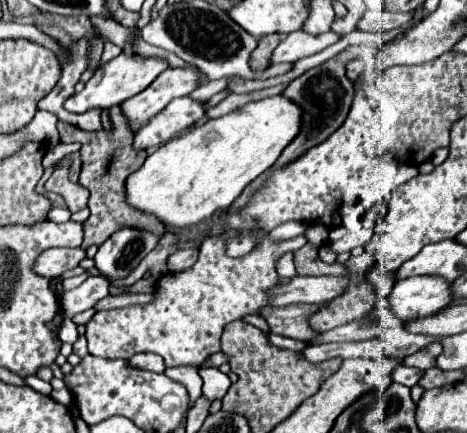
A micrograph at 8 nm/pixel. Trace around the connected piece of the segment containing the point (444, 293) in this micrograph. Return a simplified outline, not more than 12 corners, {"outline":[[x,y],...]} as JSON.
{"outline":[[445,277],[399,279],[387,303],[417,319],[451,303]]}

